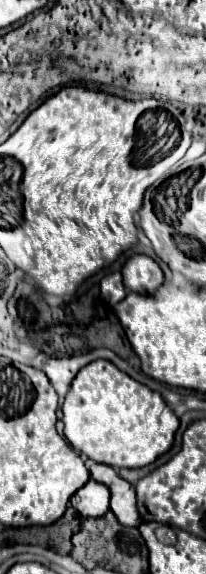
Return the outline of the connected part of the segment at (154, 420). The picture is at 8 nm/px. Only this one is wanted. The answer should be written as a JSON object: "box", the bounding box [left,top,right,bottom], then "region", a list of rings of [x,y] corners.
{"box":[62,360,178,468],"region":[[[108,360],[84,366],[72,380],[62,406],[64,434],[70,444],[90,460],[112,468],[142,468],[172,448],[178,416],[164,398],[120,372]]]}

